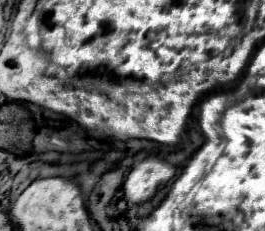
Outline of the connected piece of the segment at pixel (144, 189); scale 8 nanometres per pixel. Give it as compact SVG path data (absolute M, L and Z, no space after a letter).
M149 156L149 158L137 162L131 168L131 172L127 174L125 184L123 184L129 206L141 204L141 202L153 198L157 194L157 190L161 190L175 176L175 172L177 172L175 164L171 164L163 158L157 158L157 156Z

